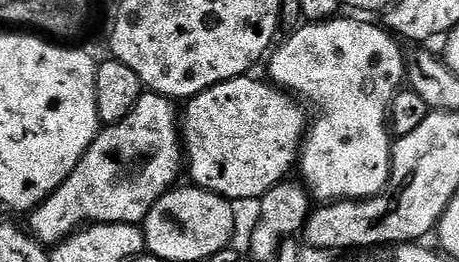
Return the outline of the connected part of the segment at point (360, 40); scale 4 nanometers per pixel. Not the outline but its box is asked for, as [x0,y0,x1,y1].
[268,17,406,205]

